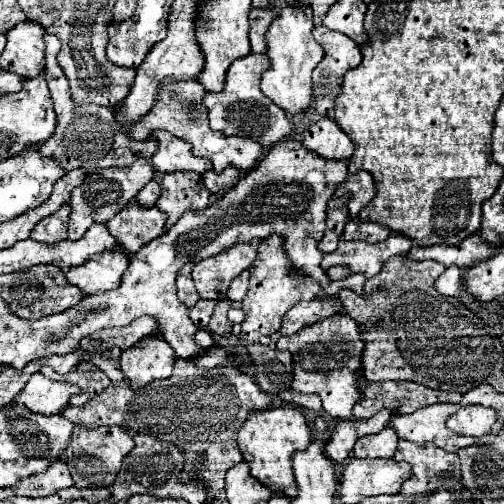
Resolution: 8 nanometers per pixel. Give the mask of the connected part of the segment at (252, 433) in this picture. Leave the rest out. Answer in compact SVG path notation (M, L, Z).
M294 407L256 411L256 413L252 413L252 419L248 419L248 423L244 423L244 427L238 433L240 451L244 455L244 461L250 465L252 477L256 477L270 491L274 491L274 493L278 491L280 495L284 495L288 499L296 497L292 455L296 451L304 451L310 445L310 441L312 441L312 431L310 431L304 415Z

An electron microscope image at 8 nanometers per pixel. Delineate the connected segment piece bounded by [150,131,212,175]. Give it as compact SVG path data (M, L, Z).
M154 131L150 137L154 141L158 141L158 149L152 155L152 165L160 173L196 171L202 175L204 171L208 171L212 167L210 159L202 159L202 157L192 155L190 143L170 135L168 131Z

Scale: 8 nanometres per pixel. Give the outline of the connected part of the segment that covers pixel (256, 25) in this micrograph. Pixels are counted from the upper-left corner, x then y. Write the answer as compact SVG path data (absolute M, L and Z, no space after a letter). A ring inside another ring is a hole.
M252 9L250 11L250 45L252 53L266 53L266 27L276 19L276 11L272 9Z

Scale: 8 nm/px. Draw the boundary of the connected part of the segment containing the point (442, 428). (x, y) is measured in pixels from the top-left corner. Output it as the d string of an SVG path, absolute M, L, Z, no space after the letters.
M436 403L420 411L414 411L412 415L392 415L386 427L394 425L394 431L400 439L414 441L414 443L432 441L440 449L456 453L458 449L470 445L470 439L460 439L460 435L456 435L446 427L446 419L456 411L458 405Z

